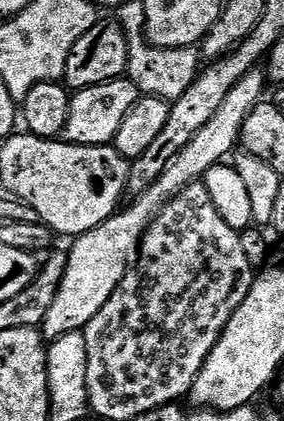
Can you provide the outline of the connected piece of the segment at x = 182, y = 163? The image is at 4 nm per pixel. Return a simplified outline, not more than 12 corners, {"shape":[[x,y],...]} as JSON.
{"shape":[[265,71],[240,78],[154,185],[71,243],[40,325],[85,329],[162,207],[239,147]]}

